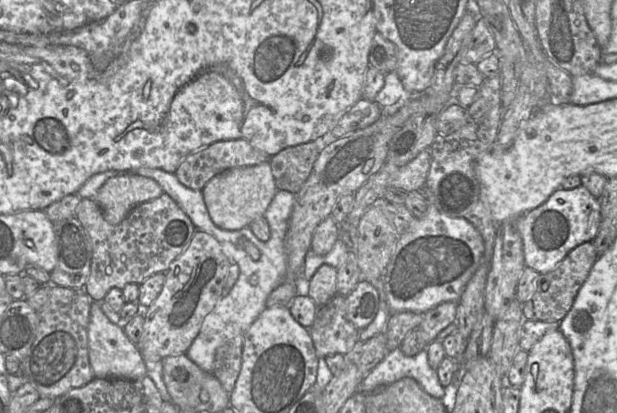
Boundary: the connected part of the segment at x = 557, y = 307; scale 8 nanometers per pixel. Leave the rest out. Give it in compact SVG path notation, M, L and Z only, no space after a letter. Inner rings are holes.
M584 242L571 250L553 270L539 274L532 296L522 305L524 320L560 322L572 307L598 256L593 242Z

